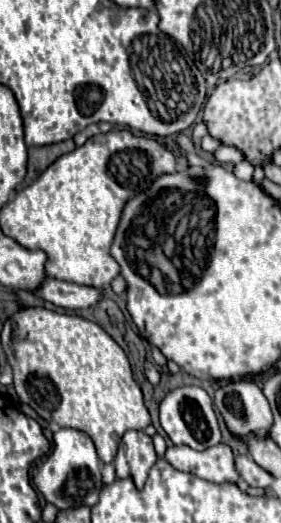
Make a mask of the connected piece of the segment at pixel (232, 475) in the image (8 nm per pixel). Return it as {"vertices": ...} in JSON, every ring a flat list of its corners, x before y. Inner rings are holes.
{"vertices":[[220,444,212,446,212,450,192,450,188,446,170,446,166,450,166,460,180,472,196,474,208,482,240,482,240,474,236,470,236,460,230,446]]}

